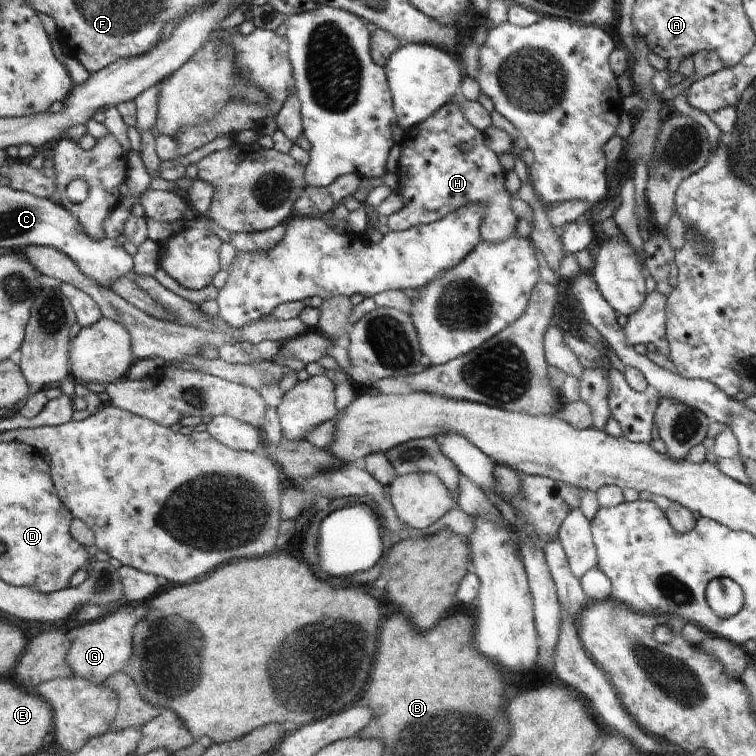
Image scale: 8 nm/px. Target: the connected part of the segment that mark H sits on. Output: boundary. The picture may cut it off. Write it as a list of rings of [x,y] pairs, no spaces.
[[[458,102],[446,103],[437,108],[424,122],[410,127],[400,143],[402,159],[398,171],[399,182],[397,192],[403,200],[403,207],[387,222],[390,231],[405,231],[418,225],[436,222],[457,210],[458,207],[473,203],[482,203],[485,208],[485,218],[481,228],[482,238],[489,243],[502,242],[514,232],[519,218],[512,209],[512,195],[504,194],[504,170],[498,162],[496,153],[485,143],[482,130],[474,128],[469,119],[462,112]]]

